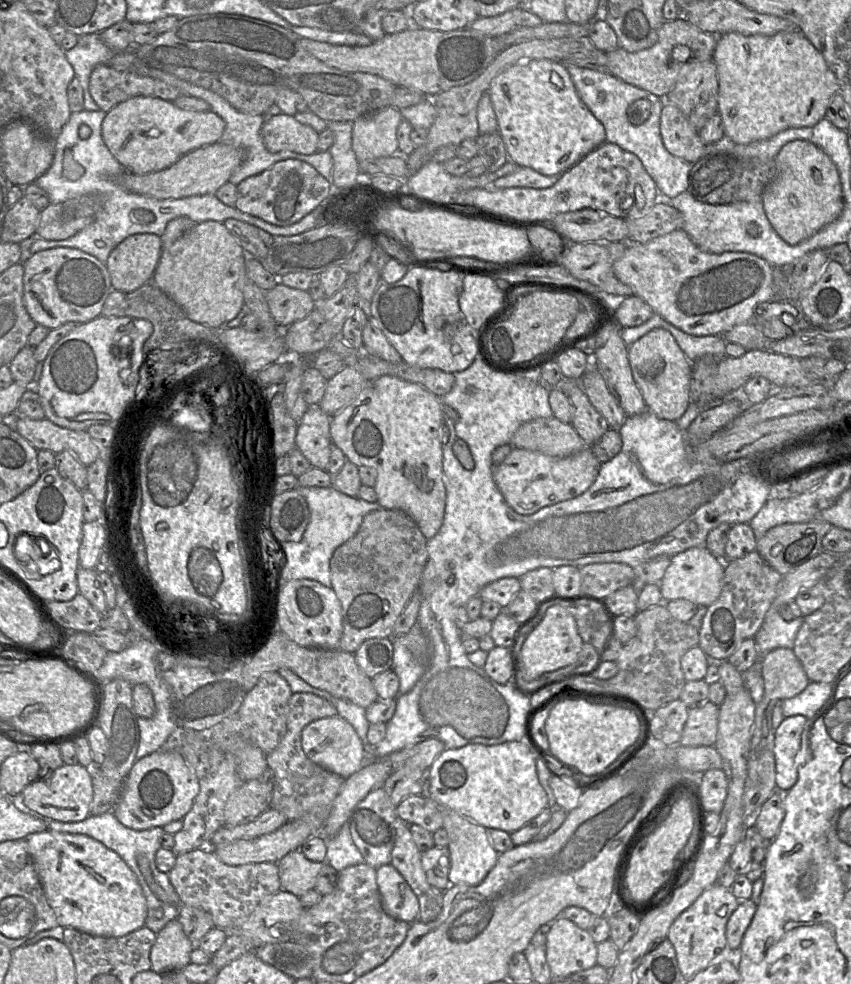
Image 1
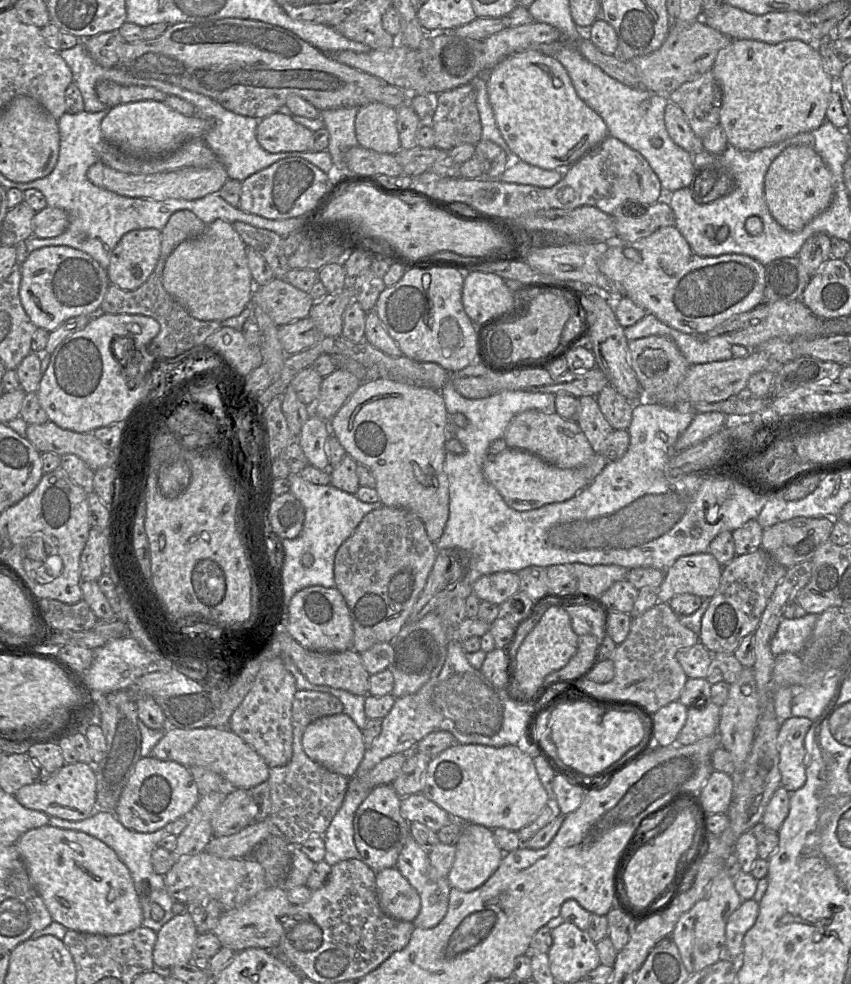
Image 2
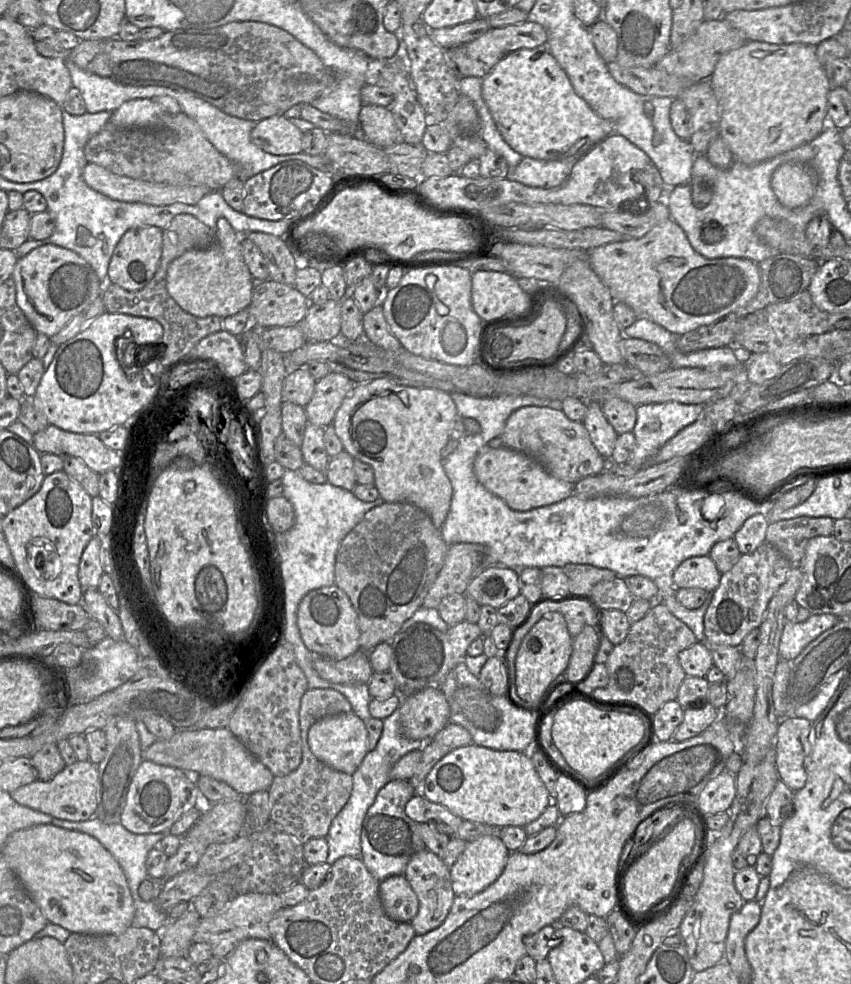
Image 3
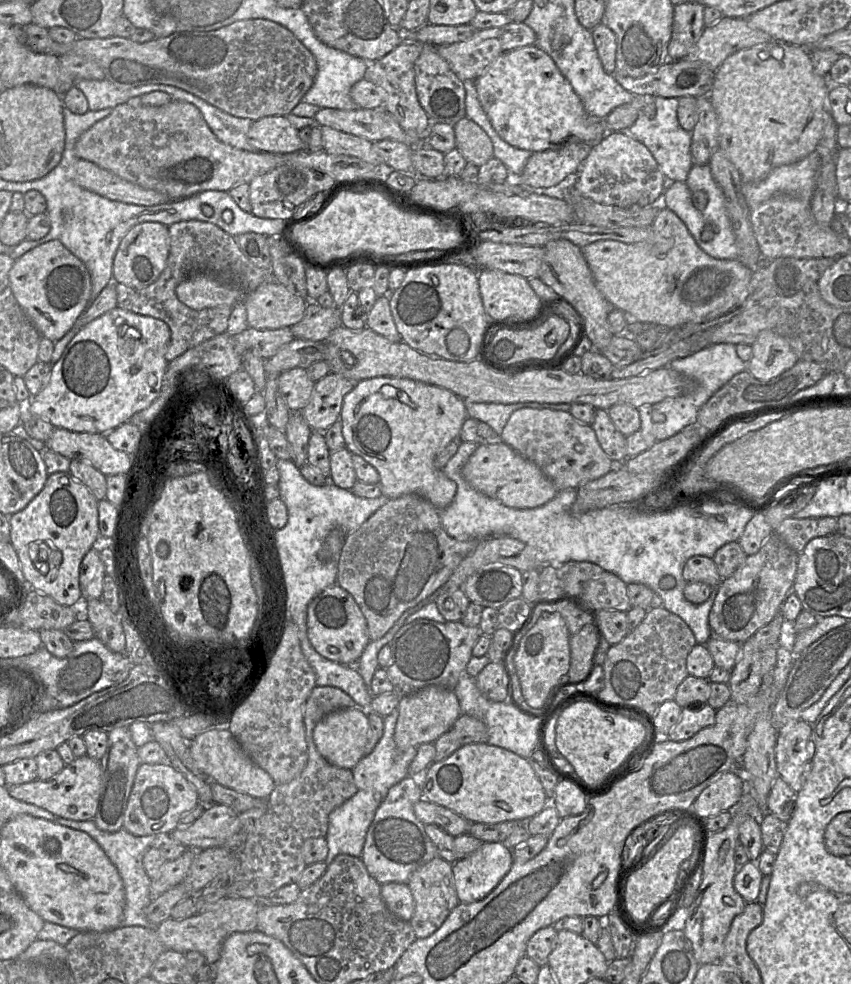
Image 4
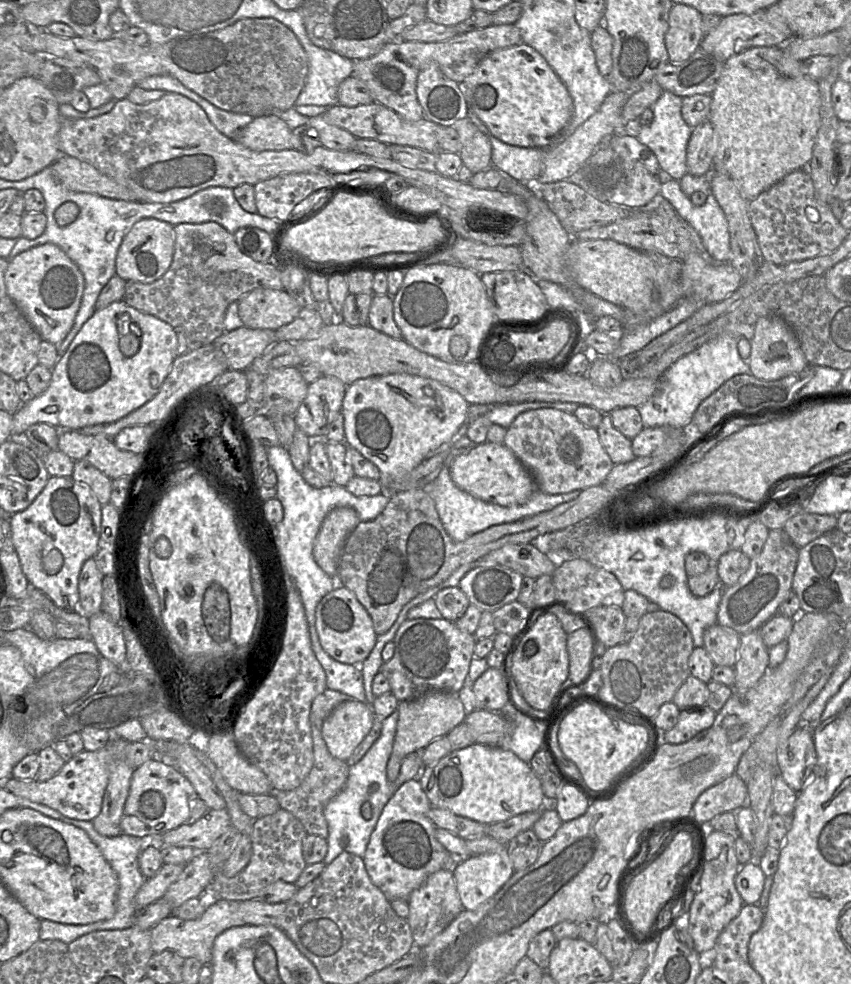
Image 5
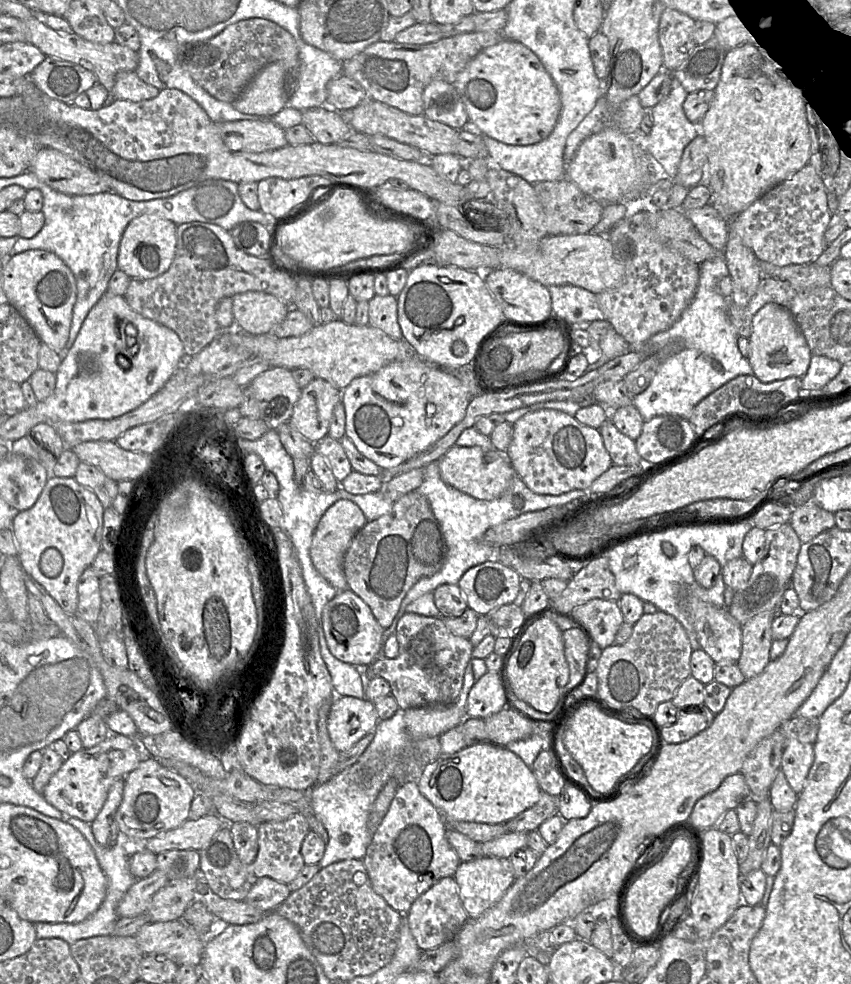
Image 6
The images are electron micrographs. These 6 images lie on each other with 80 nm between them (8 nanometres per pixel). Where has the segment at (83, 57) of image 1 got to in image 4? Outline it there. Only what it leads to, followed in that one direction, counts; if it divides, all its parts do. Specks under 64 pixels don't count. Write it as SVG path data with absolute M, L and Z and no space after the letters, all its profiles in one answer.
M82 79L74 85L86 96L91 111L114 108L137 96L137 88L120 89L107 79Z

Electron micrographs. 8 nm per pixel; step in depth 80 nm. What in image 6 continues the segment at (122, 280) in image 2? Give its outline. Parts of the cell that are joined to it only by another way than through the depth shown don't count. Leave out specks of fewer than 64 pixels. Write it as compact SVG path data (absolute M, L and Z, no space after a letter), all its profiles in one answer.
M155 213L142 214L125 228L120 241L117 269L131 279L151 279L166 272L176 252L177 224Z

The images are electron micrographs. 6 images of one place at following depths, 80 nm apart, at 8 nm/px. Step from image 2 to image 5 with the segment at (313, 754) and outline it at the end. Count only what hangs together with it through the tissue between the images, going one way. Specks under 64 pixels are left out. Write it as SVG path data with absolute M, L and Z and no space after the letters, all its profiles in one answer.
M351 699L325 719L322 736L332 756L347 761L370 732L375 714L370 705Z

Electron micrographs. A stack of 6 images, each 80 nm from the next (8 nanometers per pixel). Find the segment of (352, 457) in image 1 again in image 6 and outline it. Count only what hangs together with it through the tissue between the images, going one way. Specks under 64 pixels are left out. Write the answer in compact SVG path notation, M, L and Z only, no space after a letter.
M423 358L394 361L375 373L353 379L342 391L345 407L345 434L356 448L383 470L394 468L426 450L461 422L471 400L468 389L451 372Z

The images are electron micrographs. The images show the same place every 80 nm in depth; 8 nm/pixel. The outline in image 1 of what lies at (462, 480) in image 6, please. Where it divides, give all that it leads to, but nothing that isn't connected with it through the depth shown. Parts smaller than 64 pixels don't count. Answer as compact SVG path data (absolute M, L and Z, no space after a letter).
M590 447L563 458L513 448L500 465L494 466L493 479L509 507L518 514L531 515L584 493L596 480L601 464Z

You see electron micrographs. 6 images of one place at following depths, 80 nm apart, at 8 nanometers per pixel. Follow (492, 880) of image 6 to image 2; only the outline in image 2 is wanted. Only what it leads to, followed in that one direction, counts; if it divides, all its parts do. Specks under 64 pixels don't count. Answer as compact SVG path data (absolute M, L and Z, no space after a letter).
M465 824L463 833L455 847L455 858L447 880L452 888L465 892L475 890L483 885L497 870L505 854L498 846L493 830L478 824Z

